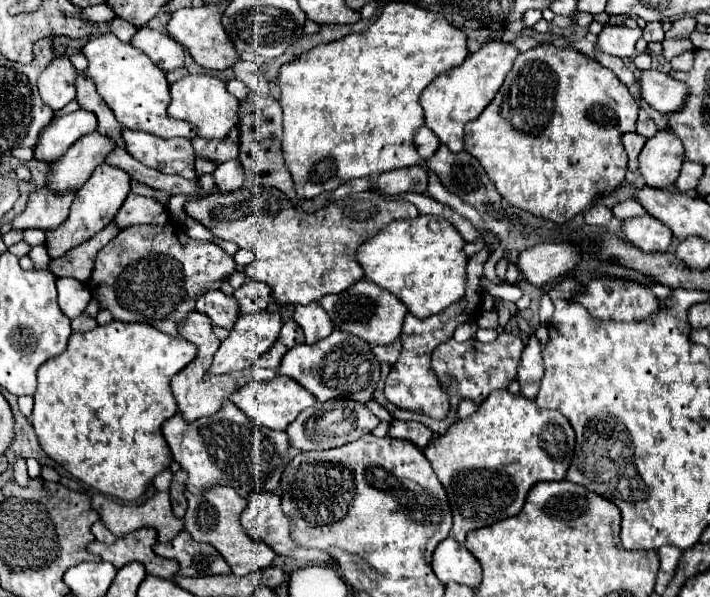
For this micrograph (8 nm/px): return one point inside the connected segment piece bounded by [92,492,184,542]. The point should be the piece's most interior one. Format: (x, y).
(120, 519)

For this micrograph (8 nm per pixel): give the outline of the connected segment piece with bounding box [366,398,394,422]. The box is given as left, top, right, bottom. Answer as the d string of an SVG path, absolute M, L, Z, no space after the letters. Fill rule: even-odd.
M372 398L372 400L368 400L368 402L366 402L366 406L368 406L368 408L370 408L370 412L374 412L374 416L378 416L382 422L392 422L392 420L394 420L394 416L392 416L384 406L380 406L374 398Z

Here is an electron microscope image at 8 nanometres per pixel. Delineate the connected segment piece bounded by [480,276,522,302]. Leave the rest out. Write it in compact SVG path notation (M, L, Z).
M485 276L482 278L480 285L483 290L487 290L484 292L494 297L502 298L502 300L508 300L508 302L516 302L522 296L522 290L518 286L512 286L512 284L496 285Z

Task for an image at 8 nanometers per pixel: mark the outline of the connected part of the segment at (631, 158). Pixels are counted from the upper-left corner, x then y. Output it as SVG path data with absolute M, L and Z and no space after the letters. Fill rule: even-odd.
M630 132L630 134L626 134L622 138L622 144L624 144L626 152L628 152L628 170L634 172L638 168L638 154L640 154L642 146L646 144L646 138L636 134L636 132Z

